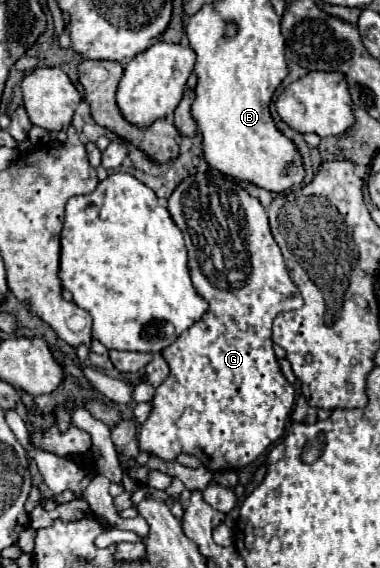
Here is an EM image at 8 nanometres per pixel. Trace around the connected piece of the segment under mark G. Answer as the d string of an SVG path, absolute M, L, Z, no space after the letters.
M208 170L206 186L206 174L188 176L170 196L168 212L184 234L194 290L210 306L208 314L200 322L182 332L172 346L160 352L170 366L170 374L156 388L156 394L150 400L152 410L138 434L140 450L164 460L174 460L182 452L192 454L210 472L224 468L238 470L252 464L284 434L286 418L294 406L294 388L284 378L274 354L270 326L280 312L300 308L302 294L290 280L282 252L272 238L266 208L232 178L216 170Z

